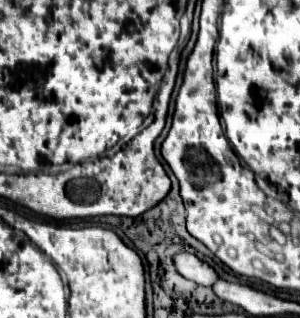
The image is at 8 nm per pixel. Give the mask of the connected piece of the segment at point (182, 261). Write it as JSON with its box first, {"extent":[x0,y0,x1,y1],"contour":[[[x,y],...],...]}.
{"extent":[172,252,216,286],"contour":[[[178,252],[178,254],[172,256],[172,260],[174,260],[176,270],[184,278],[194,280],[196,284],[202,284],[202,286],[212,286],[214,278],[216,278],[216,272],[206,262],[198,260],[198,256],[194,256],[190,252]]]}

